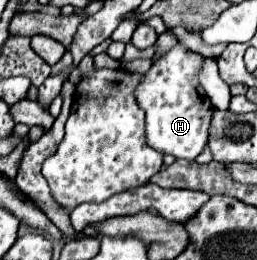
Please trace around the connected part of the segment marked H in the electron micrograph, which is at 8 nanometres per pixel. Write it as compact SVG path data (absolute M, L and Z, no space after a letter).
M179 43L153 63L153 67L141 77L135 89L135 99L147 117L147 145L177 159L195 159L207 145L213 107L199 83L201 59L203 57L199 53Z

